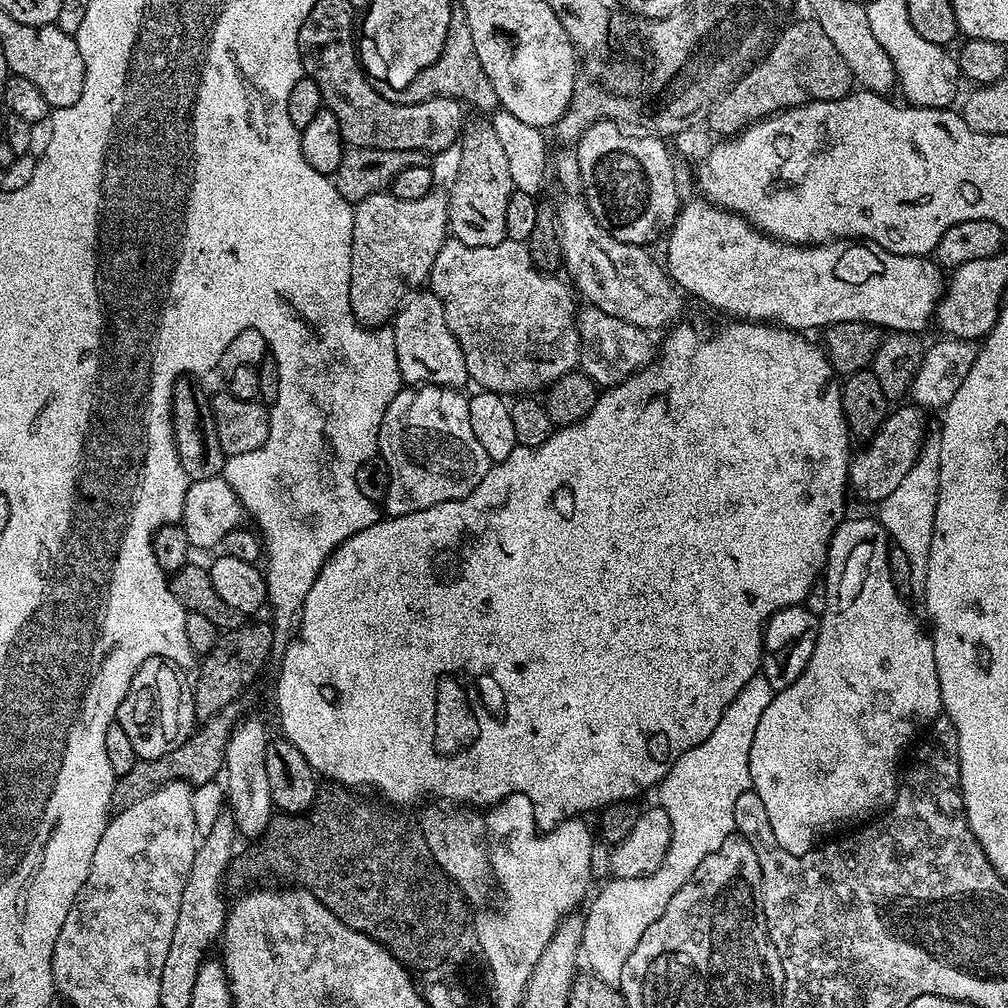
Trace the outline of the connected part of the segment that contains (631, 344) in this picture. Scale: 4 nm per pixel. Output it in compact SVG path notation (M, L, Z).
M584 306L576 313L576 325L580 335L580 362L579 371L585 372L601 389L613 388L615 384L621 384L628 376L647 368L654 359L652 352L652 340L645 329L634 326L630 322L622 322L622 318L614 318L602 310L591 306Z

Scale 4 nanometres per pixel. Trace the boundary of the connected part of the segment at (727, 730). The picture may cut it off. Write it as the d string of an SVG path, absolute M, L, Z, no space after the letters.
M763 674L750 678L750 682L742 686L738 698L734 698L734 702L726 706L718 726L714 726L714 734L710 734L706 742L698 742L698 746L686 750L686 754L679 756L672 763L672 768L665 774L664 779L660 781L658 804L666 810L666 814L670 814L670 846L666 850L666 858L662 858L660 865L646 876L625 880L609 879L603 885L605 888L596 897L595 895L591 897L592 905L590 905L591 900L587 905L589 908L584 916L582 956L585 961L588 959L588 964L592 967L589 968L591 975L597 976L602 982L610 985L617 983L622 974L622 966L626 966L626 958L630 958L630 950L638 942L638 938L642 938L642 934L646 934L646 930L650 930L650 926L654 926L654 922L662 918L662 910L666 910L670 898L674 898L674 894L687 882L690 874L698 870L698 862L702 862L706 854L718 850L718 846L722 846L722 842L726 842L726 838L730 838L736 832L734 802L738 799L738 794L749 791L752 786L748 765L750 742L754 742L754 730L758 730L758 718L762 718L766 706L770 706L773 695L770 682L766 682Z

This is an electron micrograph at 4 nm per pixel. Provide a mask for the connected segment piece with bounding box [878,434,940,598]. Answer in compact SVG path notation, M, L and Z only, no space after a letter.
M932 434L920 447L914 466L910 466L906 478L898 482L898 490L884 500L879 501L878 519L880 525L888 531L891 543L902 548L910 562L912 596L923 597L926 586L926 570L930 562L930 538L934 538L934 510L938 506L940 489L940 438Z

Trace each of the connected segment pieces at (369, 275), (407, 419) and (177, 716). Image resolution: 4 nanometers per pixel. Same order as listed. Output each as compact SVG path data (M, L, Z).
M388 190L375 192L355 205L352 217L354 218L352 253L350 254L350 306L352 307L352 313L356 315L357 321L365 326L384 326L395 317L396 309L400 307L409 291L419 289L428 279L428 272L432 268L434 258L438 258L438 250L444 244L450 232L448 227L448 197L443 191L440 193L440 190L434 190L422 198L410 198L409 200L393 196L391 191Z
M437 384L401 387L400 393L394 398L394 402L390 402L390 406L386 406L386 414L382 414L382 426L378 430L378 442L376 443L376 447L378 449L379 459L384 459L384 464L388 467L388 493L384 496L384 504L382 500L383 511L387 513L388 516L414 514L418 510L426 510L435 504L466 498L474 490L474 486L478 486L478 482L482 482L482 478L486 478L490 467L490 461L486 450L482 450L482 442L478 442L478 438L474 438L474 430L470 426L468 396L465 395L461 389L443 388Z
M150 654L134 674L126 698L122 698L118 722L130 737L134 754L142 760L162 758L170 750L178 750L182 742L197 727L196 711L192 701L193 689L184 685L181 669L170 660Z

